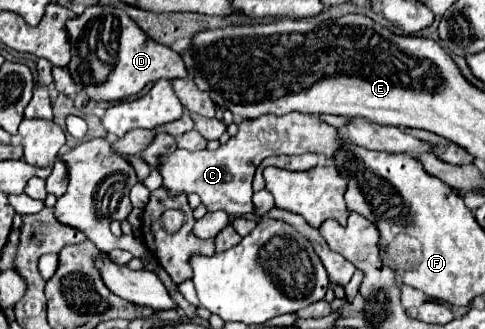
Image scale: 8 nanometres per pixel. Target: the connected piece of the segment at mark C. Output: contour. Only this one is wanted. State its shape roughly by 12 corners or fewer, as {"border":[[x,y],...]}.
{"border":[[305,114],[243,120],[217,150],[161,156],[169,196],[253,214],[269,156],[323,154],[337,128]]}

